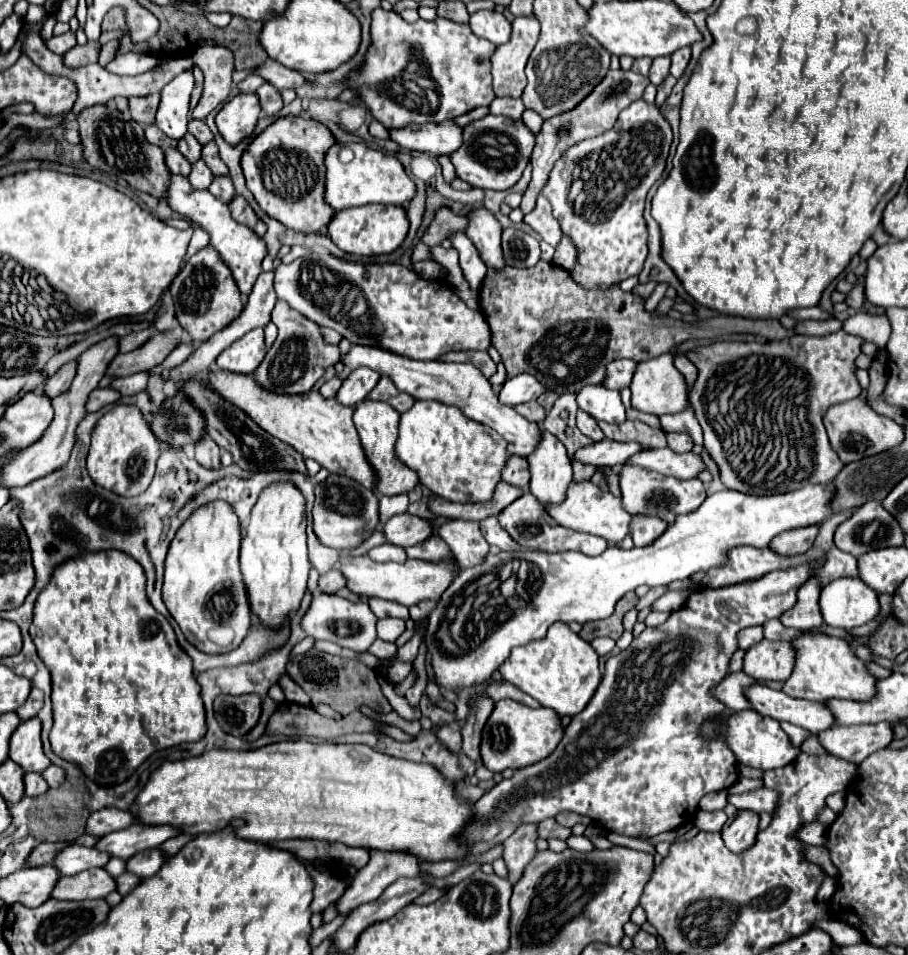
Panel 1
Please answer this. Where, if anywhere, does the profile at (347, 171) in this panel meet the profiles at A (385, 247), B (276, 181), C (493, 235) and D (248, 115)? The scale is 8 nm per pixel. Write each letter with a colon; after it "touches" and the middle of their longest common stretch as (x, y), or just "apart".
A: touches (372, 203)
B: touches (325, 179)
C: apart
D: apart

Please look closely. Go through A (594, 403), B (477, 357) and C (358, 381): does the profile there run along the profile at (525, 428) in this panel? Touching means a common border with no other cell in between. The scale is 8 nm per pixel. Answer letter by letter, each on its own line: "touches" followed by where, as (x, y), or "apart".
A: apart
B: touches (467, 362)
C: touches (364, 366)

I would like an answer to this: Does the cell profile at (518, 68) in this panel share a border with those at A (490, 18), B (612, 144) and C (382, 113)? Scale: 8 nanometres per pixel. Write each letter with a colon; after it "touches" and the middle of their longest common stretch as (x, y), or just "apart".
A: touches (509, 36)
B: apart
C: touches (491, 72)

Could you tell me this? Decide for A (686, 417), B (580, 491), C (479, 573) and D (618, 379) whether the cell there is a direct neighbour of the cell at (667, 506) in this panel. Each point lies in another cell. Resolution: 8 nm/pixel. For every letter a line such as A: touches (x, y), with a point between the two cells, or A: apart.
A: apart
B: touches (624, 508)
C: touches (688, 512)
D: apart

